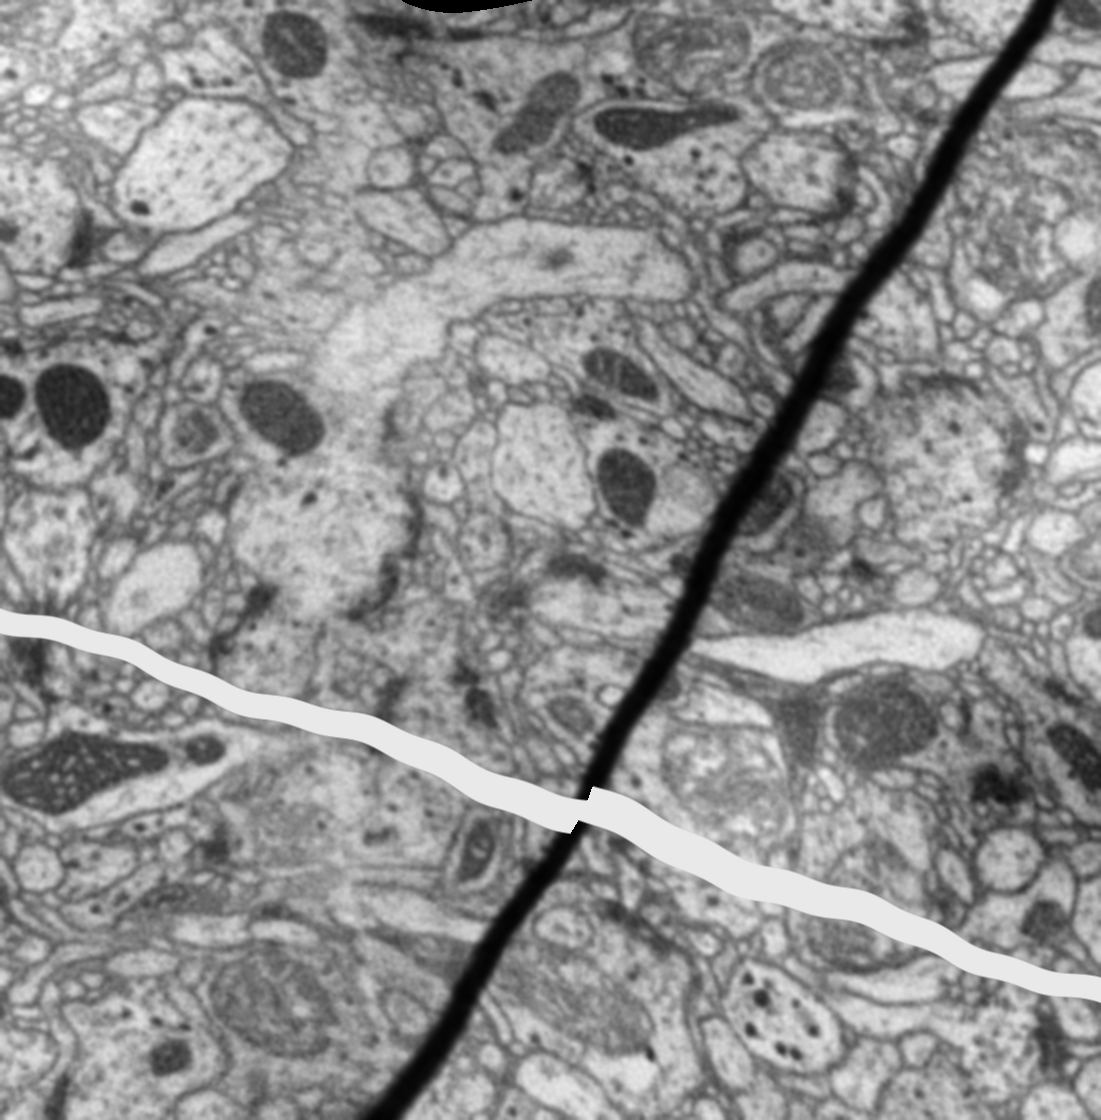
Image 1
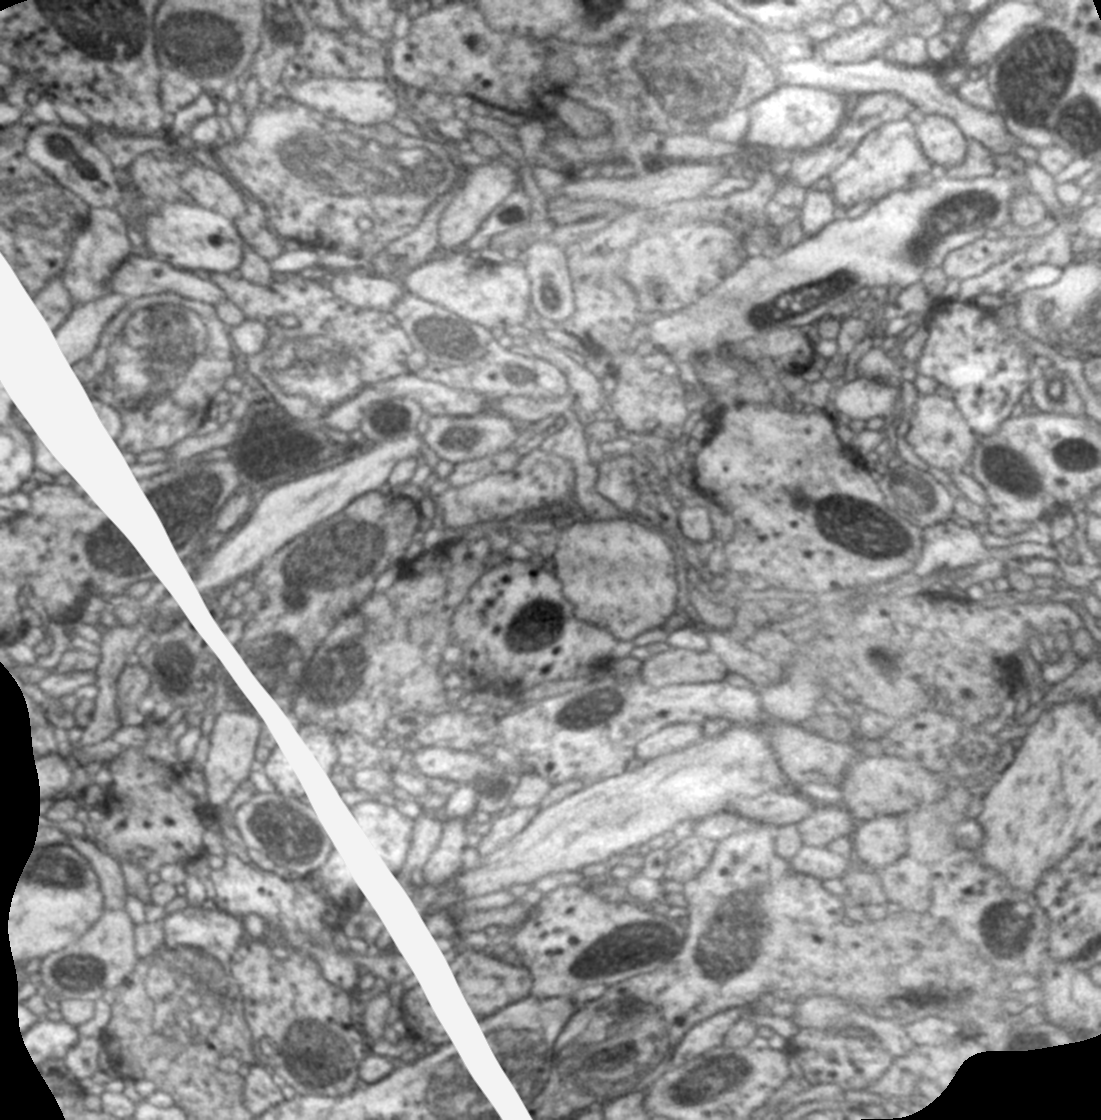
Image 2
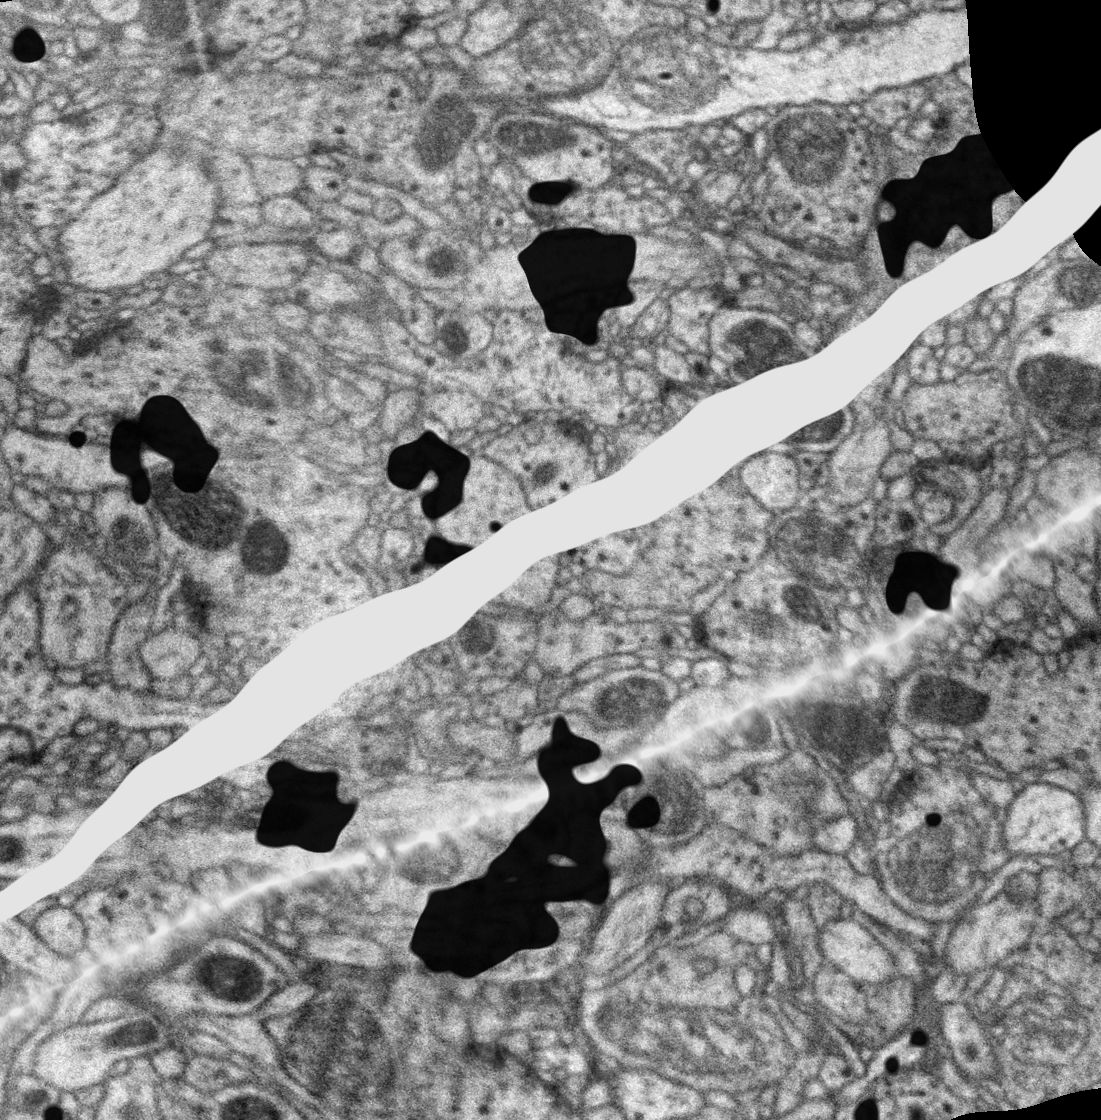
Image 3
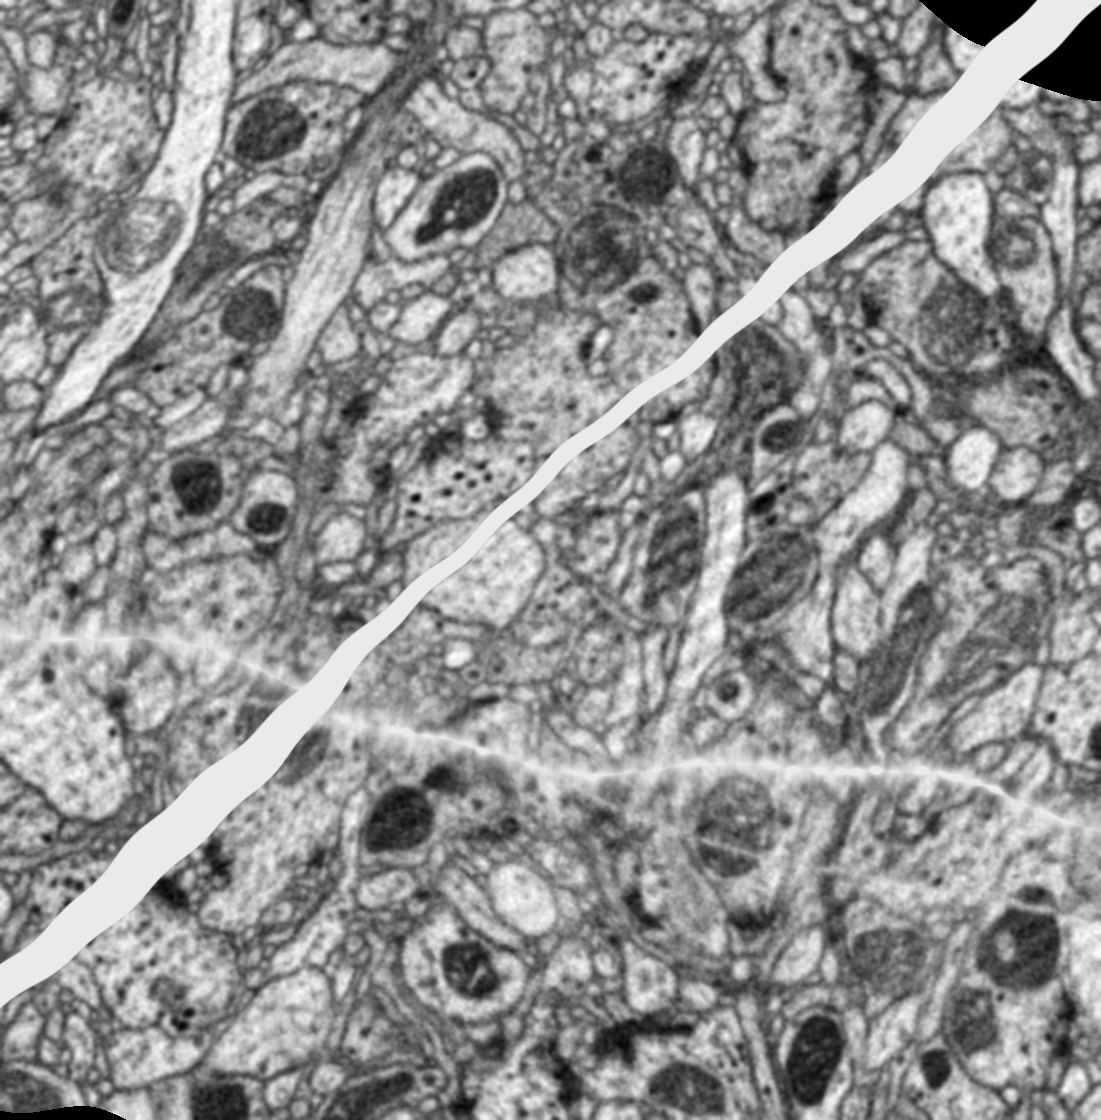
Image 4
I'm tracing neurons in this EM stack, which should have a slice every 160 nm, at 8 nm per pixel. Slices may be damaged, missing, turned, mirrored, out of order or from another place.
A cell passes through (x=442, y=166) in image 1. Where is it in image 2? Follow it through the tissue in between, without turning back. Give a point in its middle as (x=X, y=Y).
(x=827, y=823)

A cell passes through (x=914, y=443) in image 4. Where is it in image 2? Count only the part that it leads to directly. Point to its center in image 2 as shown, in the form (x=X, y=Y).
(x=253, y=270)

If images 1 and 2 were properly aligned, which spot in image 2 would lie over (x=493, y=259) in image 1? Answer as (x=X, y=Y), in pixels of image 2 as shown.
(x=750, y=759)

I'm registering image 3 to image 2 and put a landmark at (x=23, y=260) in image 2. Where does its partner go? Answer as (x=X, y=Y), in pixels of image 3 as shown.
(x=1053, y=970)

